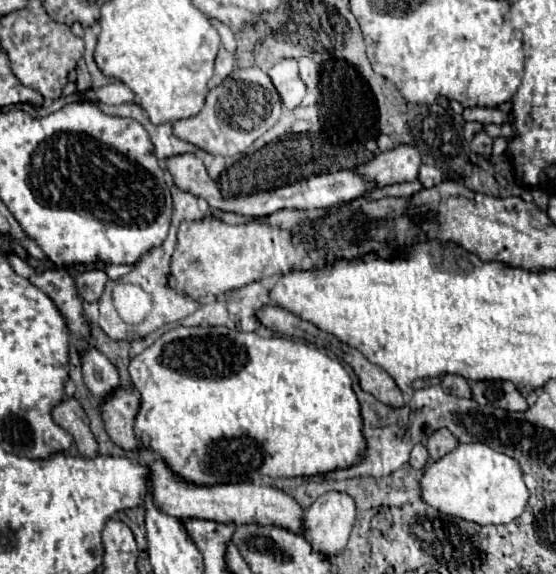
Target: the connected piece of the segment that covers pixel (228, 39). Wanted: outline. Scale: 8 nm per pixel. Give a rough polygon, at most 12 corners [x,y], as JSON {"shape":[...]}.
{"shape":[[221,22],[215,24],[221,42],[229,52],[235,52],[235,36]]}

